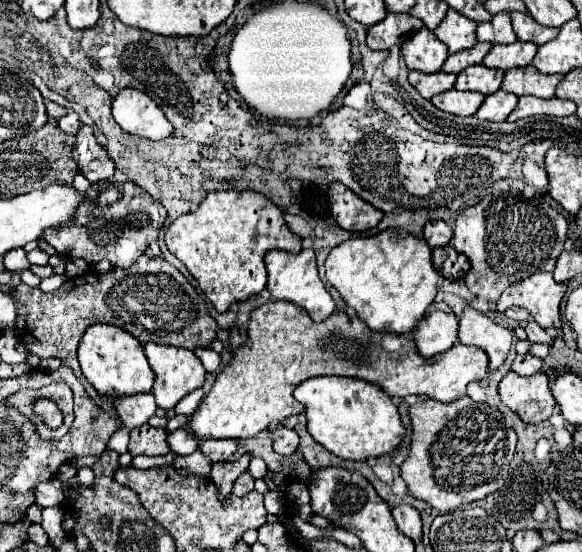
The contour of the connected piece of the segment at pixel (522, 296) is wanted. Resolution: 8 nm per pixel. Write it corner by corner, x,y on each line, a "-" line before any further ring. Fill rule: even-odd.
536,272
520,282
514,282
498,298
498,310
520,306
526,308
542,328
560,328
558,306
564,298
566,286
558,284
550,272

